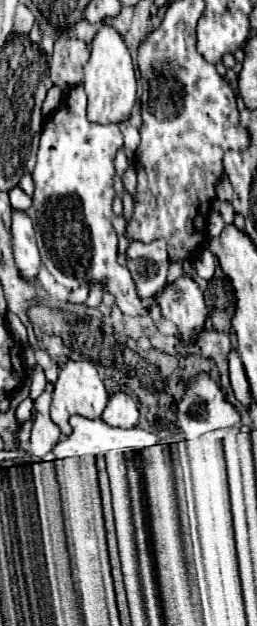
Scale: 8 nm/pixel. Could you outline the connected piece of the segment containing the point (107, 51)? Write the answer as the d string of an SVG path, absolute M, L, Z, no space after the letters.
M103 24L91 42L91 58L85 64L83 86L89 98L89 104L87 104L89 120L97 124L109 124L109 122L119 124L129 118L131 108L135 104L135 92L137 92L135 68L131 64L129 50L121 34L109 24Z

